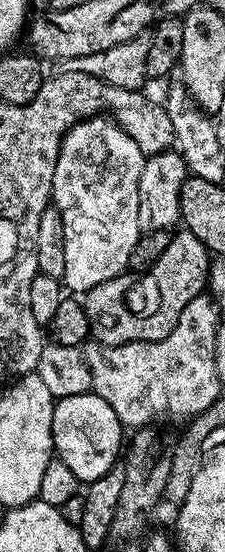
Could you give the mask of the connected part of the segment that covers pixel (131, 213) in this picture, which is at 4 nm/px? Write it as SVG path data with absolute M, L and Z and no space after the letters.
M105 115L87 117L85 120L80 121L78 125L71 126L65 138L61 141L59 159L55 163L51 201L57 210L61 212L61 218L63 219L63 259L65 260L63 285L70 294L88 295L95 287L99 287L99 283L107 283L111 278L119 276L120 273L126 272L130 268L129 260L132 259L133 252L137 249L137 240L143 236L143 230L139 223L139 175L143 175L145 158L145 153L139 151L139 143L135 143L135 139L131 139L131 135L127 135L127 131L123 131L116 121Z

